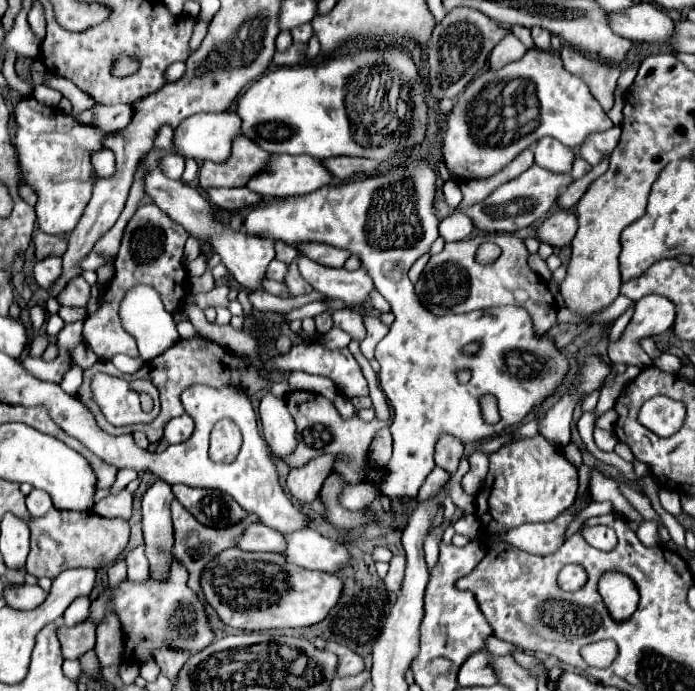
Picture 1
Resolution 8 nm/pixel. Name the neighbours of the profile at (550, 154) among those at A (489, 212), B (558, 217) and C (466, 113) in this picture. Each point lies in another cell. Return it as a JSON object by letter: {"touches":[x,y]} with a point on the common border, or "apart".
{"A":{"touches":[551,169]},"B":"apart","C":{"touches":[555,138]}}

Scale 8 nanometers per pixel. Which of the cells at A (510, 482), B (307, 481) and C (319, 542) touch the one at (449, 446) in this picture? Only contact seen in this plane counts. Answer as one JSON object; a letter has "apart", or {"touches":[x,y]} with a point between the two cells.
{"A":"apart","B":"apart","C":"apart"}

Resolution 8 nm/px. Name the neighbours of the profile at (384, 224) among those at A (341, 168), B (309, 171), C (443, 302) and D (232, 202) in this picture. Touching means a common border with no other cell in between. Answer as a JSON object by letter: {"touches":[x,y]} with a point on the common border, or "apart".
{"A":{"touches":[347,180]},"B":{"touches":[300,195]},"C":{"touches":[477,309]},"D":{"touches":[255,204]}}

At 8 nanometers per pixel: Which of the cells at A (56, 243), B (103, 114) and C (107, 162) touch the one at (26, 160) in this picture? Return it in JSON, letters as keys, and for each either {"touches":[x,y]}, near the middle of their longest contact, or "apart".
{"A":{"touches":[51,234]},"B":{"touches":[89,125]},"C":{"touches":[90,160]}}

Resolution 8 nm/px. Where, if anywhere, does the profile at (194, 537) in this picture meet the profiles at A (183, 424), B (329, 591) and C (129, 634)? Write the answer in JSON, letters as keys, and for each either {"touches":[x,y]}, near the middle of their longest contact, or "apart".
{"A":"apart","B":{"touches":[208,563]},"C":{"touches":[187,573]}}

